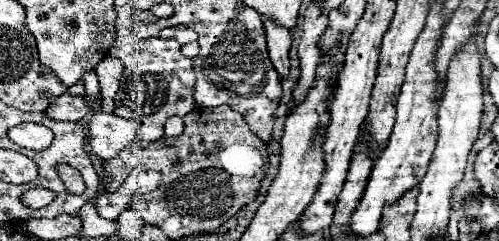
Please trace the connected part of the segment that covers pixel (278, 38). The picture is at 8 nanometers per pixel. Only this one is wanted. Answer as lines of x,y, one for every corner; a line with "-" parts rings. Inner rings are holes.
263,17
263,27
265,27
265,41
267,41
267,51
269,57
279,71
281,77
287,75
289,71
289,47
291,47
291,31
269,21
269,17

